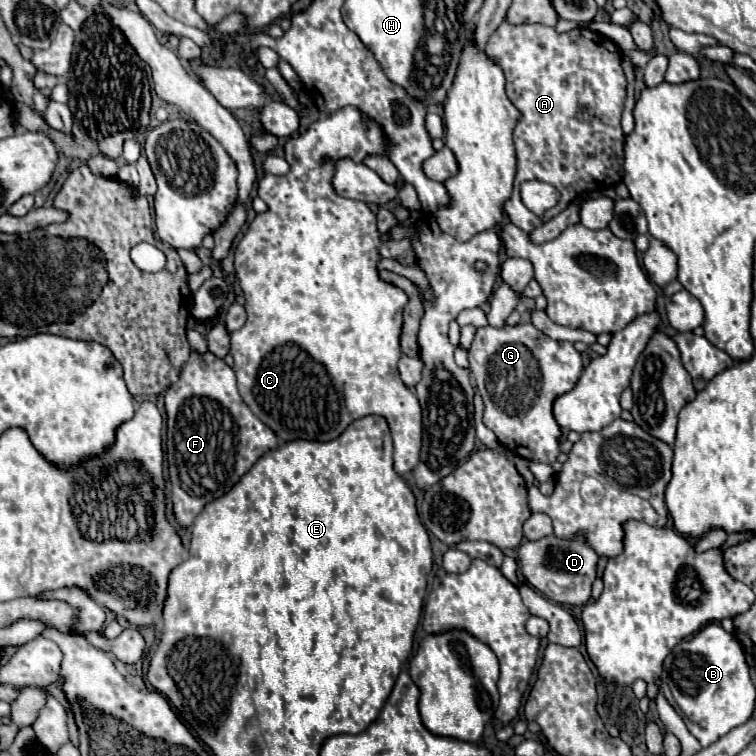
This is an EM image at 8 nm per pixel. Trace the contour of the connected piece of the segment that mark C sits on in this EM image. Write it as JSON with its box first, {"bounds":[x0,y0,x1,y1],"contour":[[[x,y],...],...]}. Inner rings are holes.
{"bounds":[230,107,422,475],"contour":[[[344,107],[344,109],[336,111],[330,117],[320,117],[318,121],[310,123],[310,127],[304,133],[290,137],[286,141],[286,145],[284,145],[284,153],[286,153],[284,157],[286,157],[286,161],[290,165],[290,171],[286,175],[270,175],[270,173],[266,173],[258,181],[258,197],[266,201],[268,211],[258,213],[252,219],[246,235],[242,237],[242,241],[238,243],[238,247],[234,251],[234,267],[236,267],[236,275],[238,275],[242,291],[244,291],[244,297],[246,297],[246,305],[244,307],[246,307],[246,313],[248,313],[248,319],[246,319],[244,327],[230,333],[230,337],[232,337],[230,353],[234,357],[234,371],[236,371],[236,377],[238,377],[240,395],[244,399],[244,403],[252,409],[252,413],[256,413],[256,417],[262,419],[282,441],[292,441],[292,439],[330,441],[330,439],[336,439],[344,431],[344,411],[348,411],[354,421],[360,419],[360,417],[366,417],[366,415],[374,415],[374,413],[382,415],[382,417],[386,417],[386,421],[390,425],[392,439],[394,439],[394,469],[400,475],[404,475],[404,473],[408,473],[408,471],[412,471],[416,467],[422,446],[422,408],[420,403],[418,403],[418,399],[416,399],[416,395],[402,383],[400,373],[398,373],[398,361],[400,361],[400,355],[402,355],[402,351],[400,351],[400,325],[402,325],[404,305],[408,303],[408,297],[406,297],[406,293],[400,287],[384,281],[378,275],[378,261],[380,261],[380,251],[378,249],[380,249],[382,241],[386,239],[386,235],[378,231],[376,215],[368,209],[366,203],[354,201],[354,199],[344,199],[332,187],[336,161],[352,159],[354,163],[362,163],[364,157],[370,155],[370,153],[377,153],[387,157],[384,135],[380,133],[380,127],[374,121],[368,121],[366,117],[362,121],[362,117],[360,117],[360,113],[356,109]]]}

